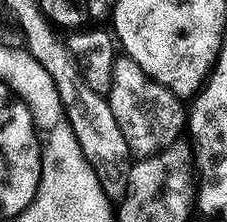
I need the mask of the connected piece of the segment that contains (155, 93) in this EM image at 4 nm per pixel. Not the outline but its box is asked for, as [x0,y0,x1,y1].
[108,54,188,157]

